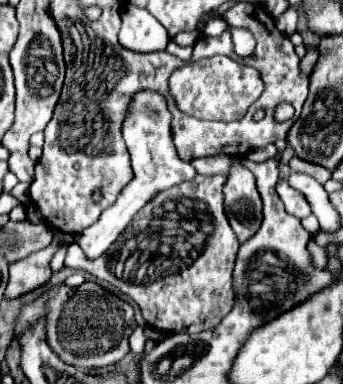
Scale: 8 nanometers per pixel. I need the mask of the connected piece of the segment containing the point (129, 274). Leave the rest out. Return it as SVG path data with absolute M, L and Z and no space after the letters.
M198 174L194 182L182 182L182 186L174 186L170 190L160 192L132 218L130 226L126 226L126 230L118 236L118 240L110 246L106 254L102 254L96 260L86 260L80 246L72 242L68 246L64 266L86 270L98 280L116 286L120 292L124 292L142 308L144 320L148 322L148 326L156 330L168 334L178 334L178 332L196 334L214 328L234 306L232 270L240 246L224 214L224 194L222 194L224 184L226 184L226 176Z

